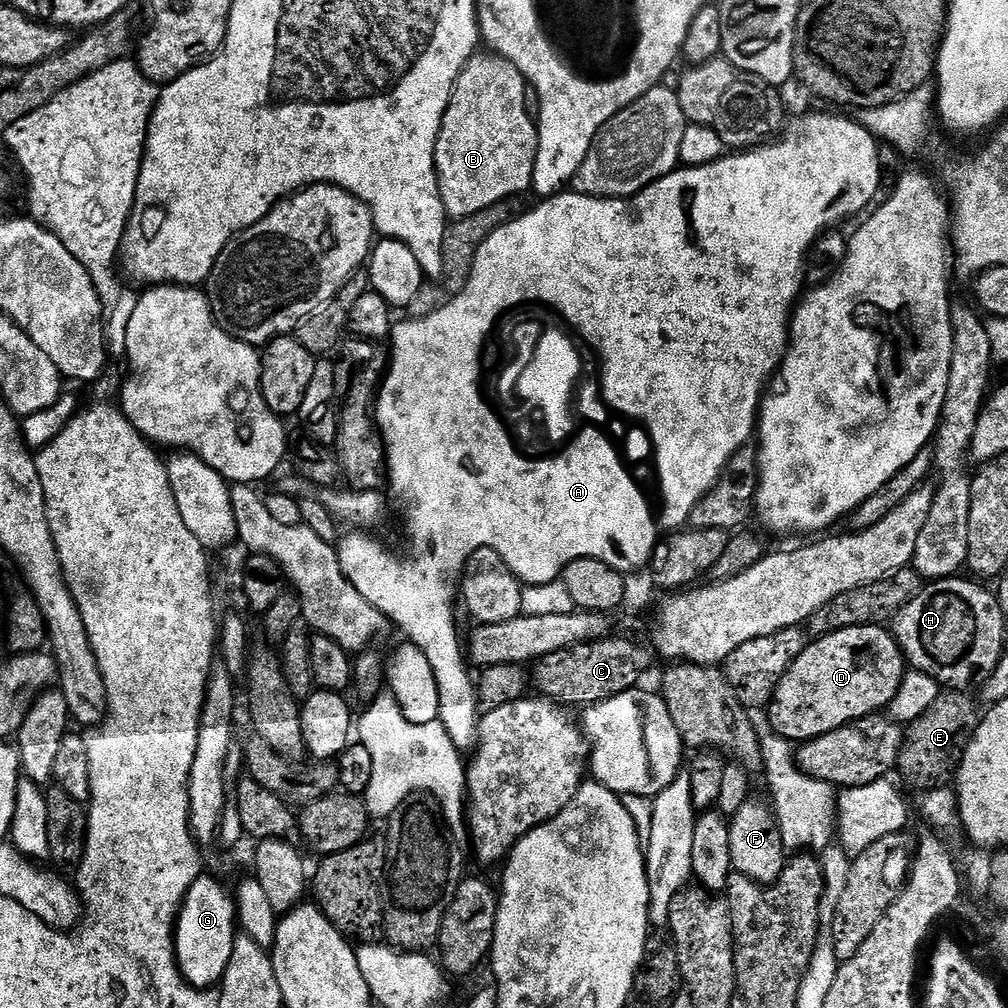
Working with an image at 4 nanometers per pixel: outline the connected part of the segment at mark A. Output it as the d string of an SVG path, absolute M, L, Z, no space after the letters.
M808 112L805 116L798 117L797 120L789 119L783 129L783 136L784 140L773 139L771 142L765 142L755 148L740 150L735 154L725 154L706 166L677 167L675 172L664 176L660 180L655 180L650 186L646 186L641 192L637 192L635 196L605 198L602 196L583 196L577 192L565 190L555 196L541 199L537 208L535 205L525 216L520 216L517 220L511 220L506 226L494 230L494 234L490 234L490 238L486 238L486 242L482 242L482 246L474 258L470 278L461 292L455 293L451 299L441 304L440 307L435 308L428 316L423 316L417 320L404 318L401 324L400 321L393 323L390 337L390 363L388 371L384 374L384 383L380 385L376 398L374 419L377 428L380 429L380 436L384 439L386 484L387 487L392 487L392 496L396 499L396 504L400 507L401 514L404 515L404 524L408 527L409 538L412 539L412 560L399 560L394 553L387 552L384 549L382 541L375 540L372 536L367 536L364 533L367 531L364 530L352 530L349 536L347 533L339 541L336 552L341 562L342 572L353 583L354 589L358 590L359 594L362 594L366 601L372 603L392 624L396 623L408 635L405 637L411 643L417 644L426 654L426 662L430 662L430 666L434 670L434 678L438 682L438 694L440 695L438 719L444 724L445 730L450 734L450 738L457 749L466 750L466 748L469 748L469 750L472 750L477 747L482 712L476 695L477 681L474 676L468 673L469 665L466 663L466 652L462 647L462 640L456 637L456 620L452 617L452 603L455 600L457 603L458 592L457 589L456 592L452 589L451 580L457 579L456 581L459 581L461 579L462 573L465 571L463 568L467 566L468 559L479 548L493 548L505 560L503 563L506 565L507 571L513 573L516 579L525 585L548 584L551 580L559 580L563 577L566 565L582 558L601 560L606 562L606 566L610 566L614 570L631 574L635 568L640 568L643 564L645 567L651 561L652 552L658 543L656 524L661 524L662 527L668 528L664 530L683 529L688 524L688 515L692 513L696 503L724 475L728 461L732 459L732 456L739 448L745 447L751 441L748 440L751 436L753 439L758 428L760 406L766 395L766 389L769 387L772 377L780 371L780 366L784 362L784 354L790 347L790 317L801 299L802 293L805 291L804 260L806 264L806 257L809 255L810 249L821 238L823 233L840 226L843 220L848 220L851 216L858 215L875 198L876 191L880 188L880 152L876 149L878 141L871 132L865 130L855 119L847 120L844 116L831 116L828 112Z

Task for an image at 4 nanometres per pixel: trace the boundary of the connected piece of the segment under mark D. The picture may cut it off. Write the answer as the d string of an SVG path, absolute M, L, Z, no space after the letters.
M863 624L815 637L804 647L802 654L794 658L782 682L778 682L772 702L766 709L766 715L772 719L771 731L791 742L803 742L818 738L822 734L830 734L830 730L838 730L851 720L860 720L863 716L879 713L887 709L898 694L905 671L904 654L887 627Z

